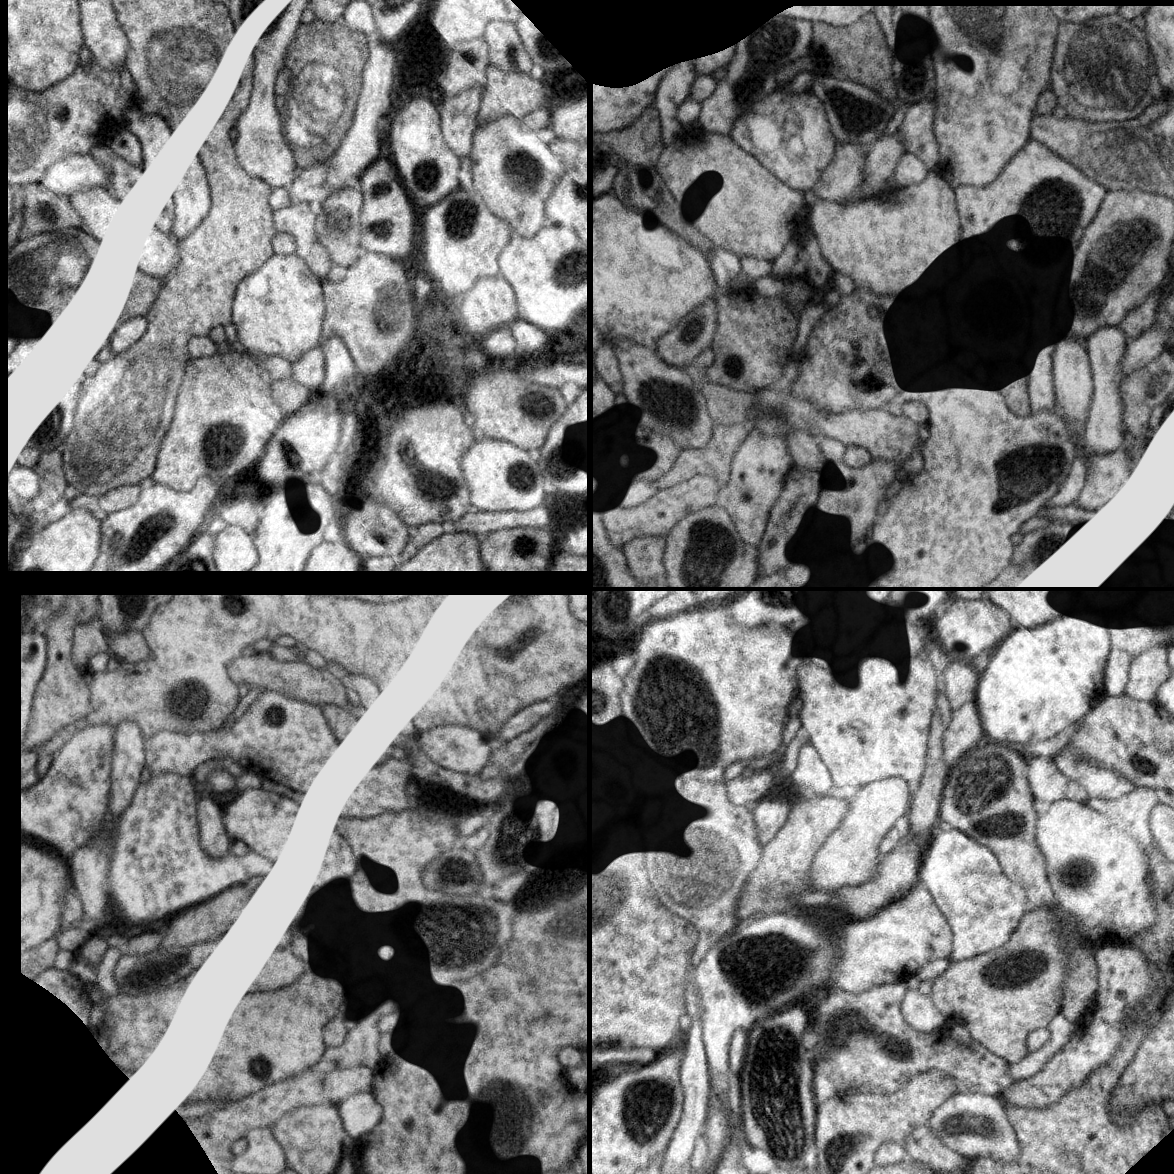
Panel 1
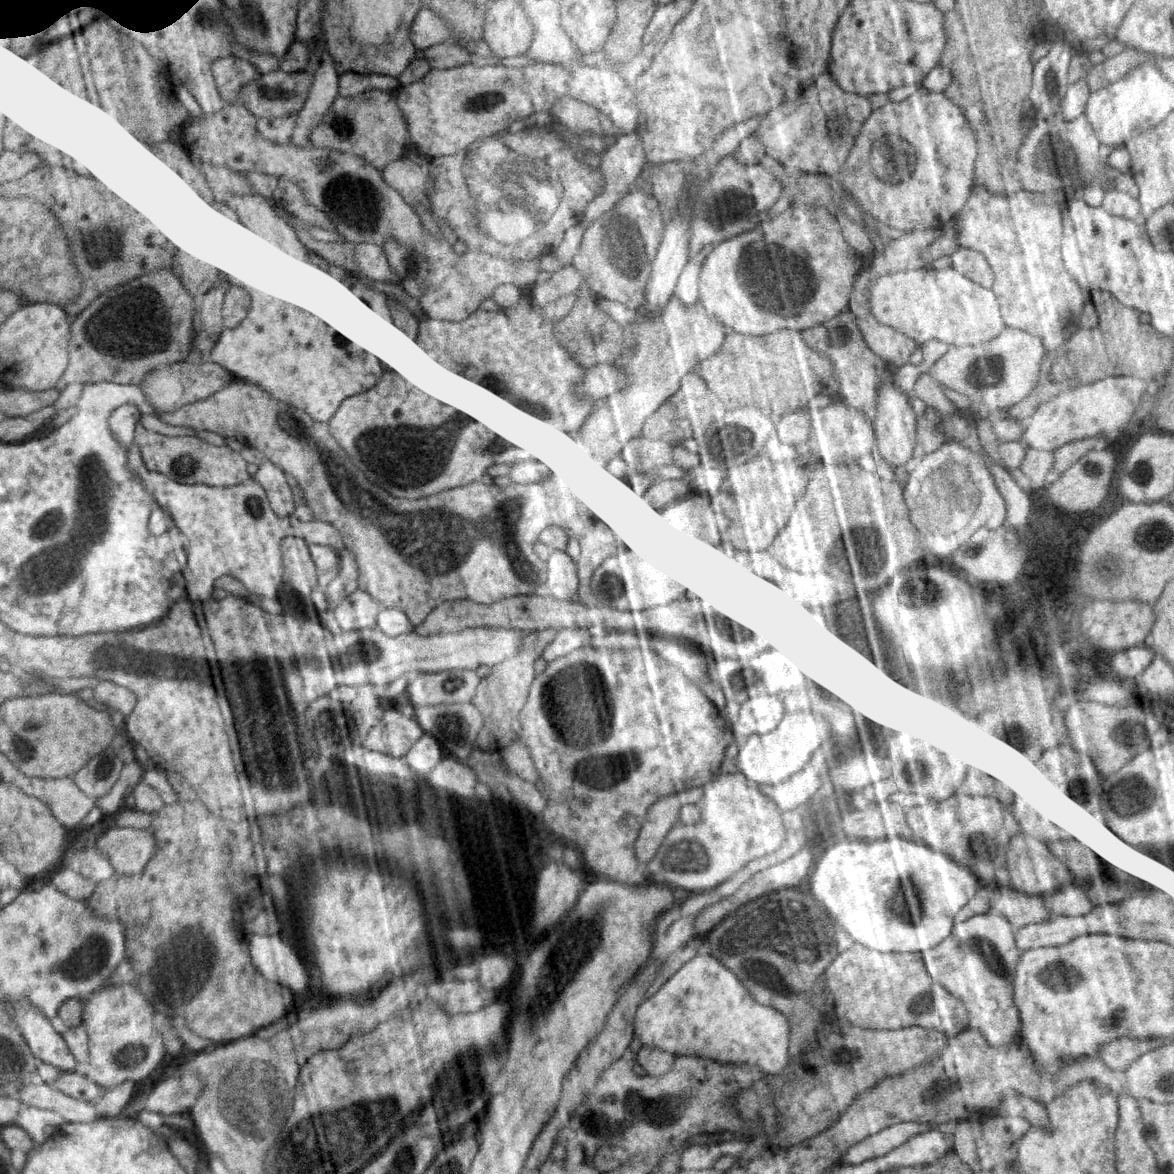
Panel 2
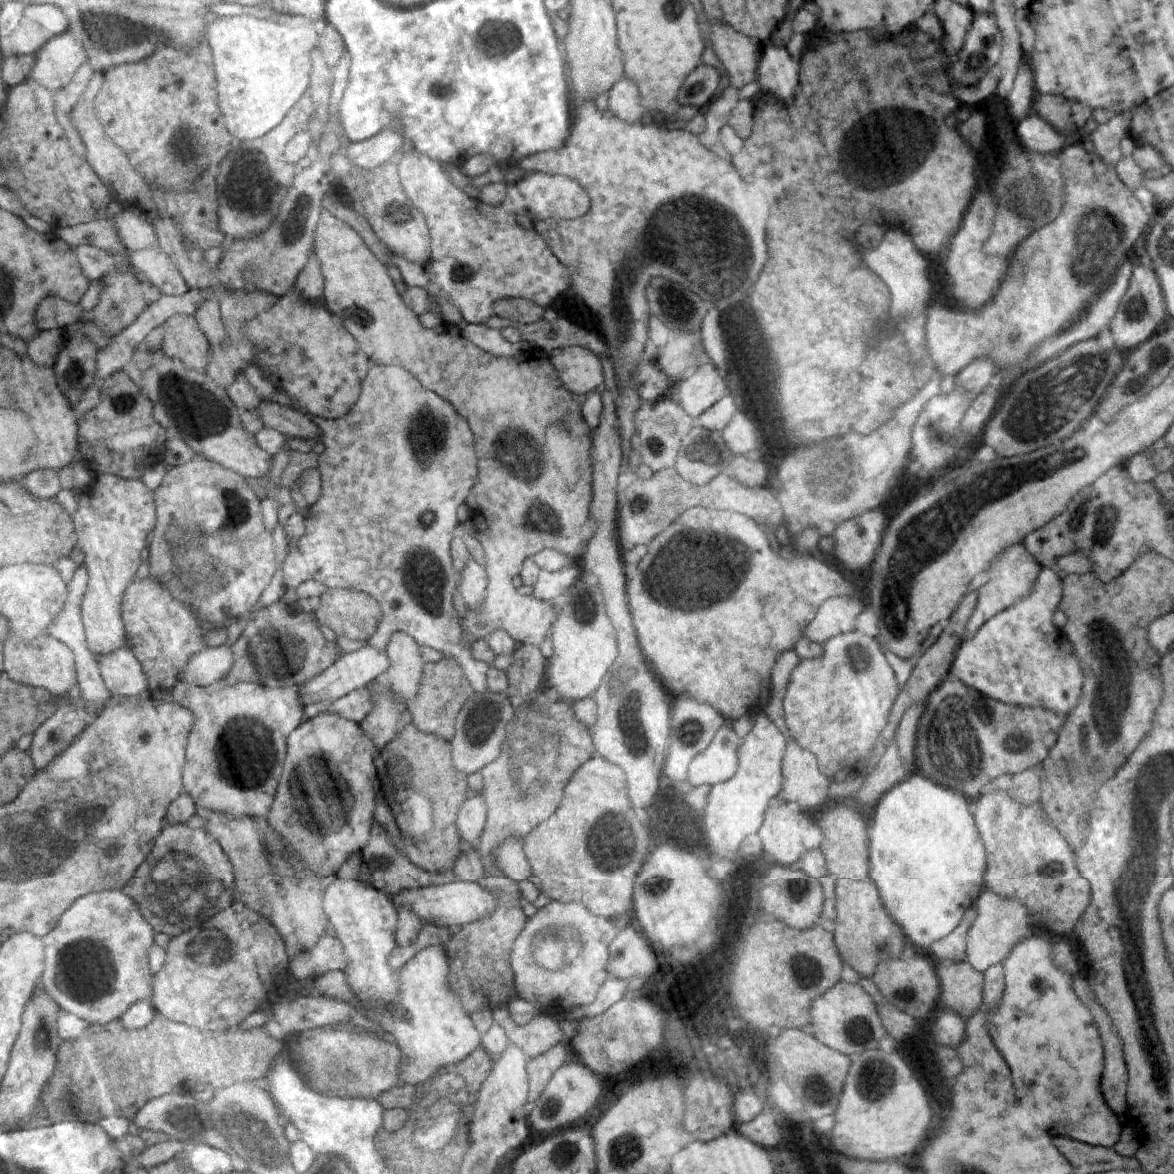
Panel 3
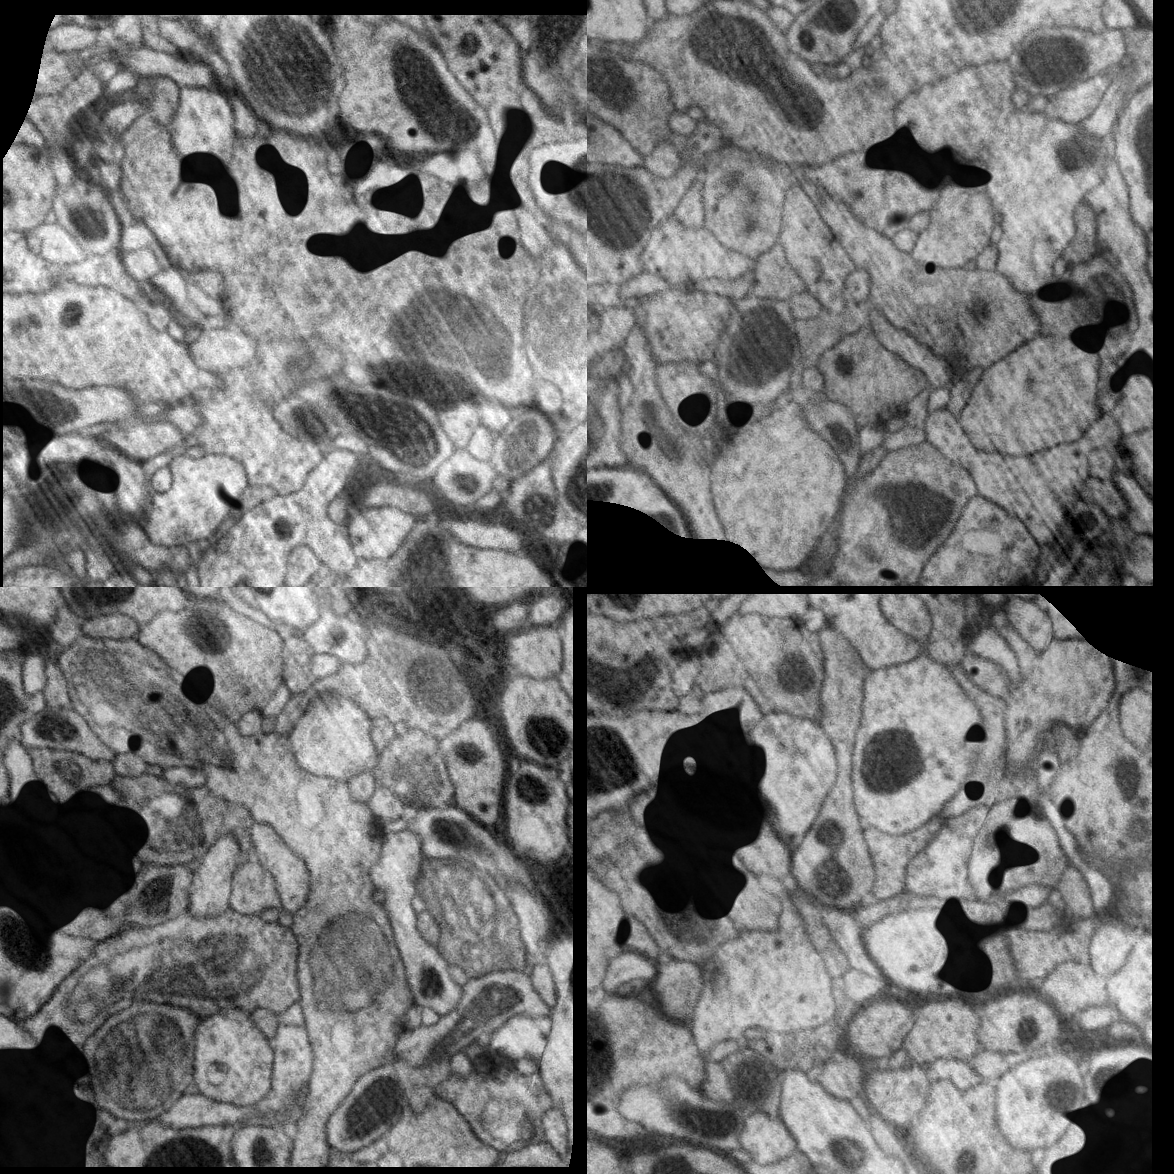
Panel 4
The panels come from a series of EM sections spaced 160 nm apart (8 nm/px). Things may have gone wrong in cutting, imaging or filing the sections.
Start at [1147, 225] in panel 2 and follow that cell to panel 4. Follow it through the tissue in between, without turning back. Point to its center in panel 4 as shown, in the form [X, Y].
[402, 860]

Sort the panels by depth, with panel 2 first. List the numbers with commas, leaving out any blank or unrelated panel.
2, 3, 1, 4

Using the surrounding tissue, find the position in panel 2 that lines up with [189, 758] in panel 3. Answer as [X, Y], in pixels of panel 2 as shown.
[709, 152]

